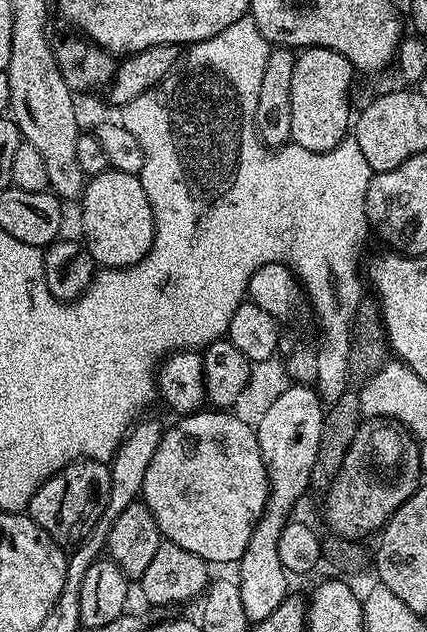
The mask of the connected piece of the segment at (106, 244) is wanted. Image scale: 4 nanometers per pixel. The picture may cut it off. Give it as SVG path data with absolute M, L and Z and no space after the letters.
M107 168L105 173L93 174L82 191L80 204L82 204L83 237L81 240L84 242L84 248L90 258L99 266L107 269L124 269L127 265L137 263L152 247L154 216L150 206L150 197L147 196L142 186L141 176L111 168Z

